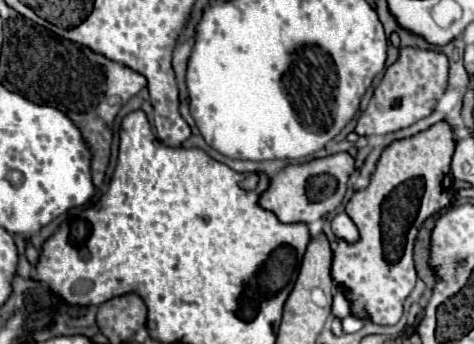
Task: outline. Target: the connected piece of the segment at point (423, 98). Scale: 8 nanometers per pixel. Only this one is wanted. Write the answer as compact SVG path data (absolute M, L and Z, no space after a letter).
M402 48L400 58L386 68L386 74L372 94L368 108L360 114L354 132L358 136L390 134L412 126L420 118L426 118L436 102L442 98L448 84L448 60L442 52Z

